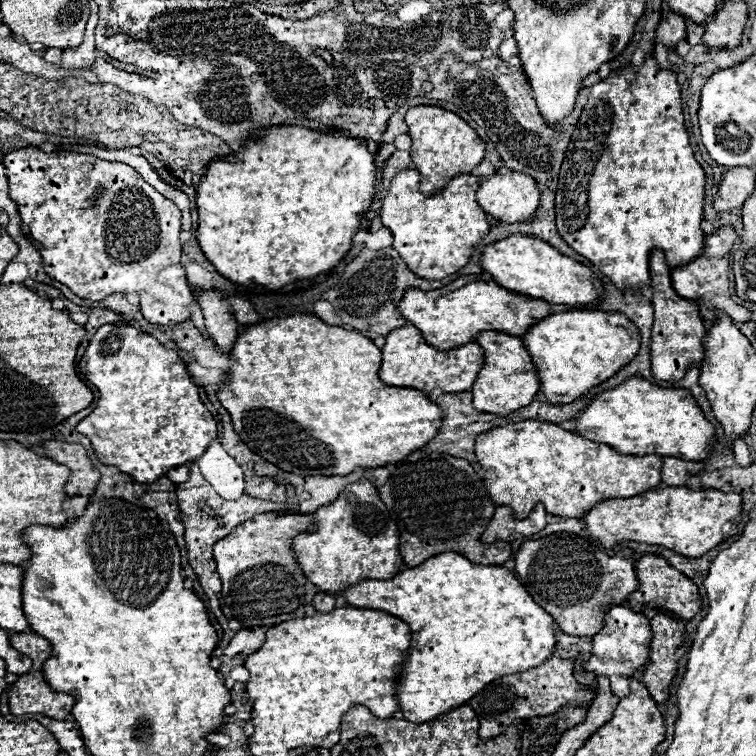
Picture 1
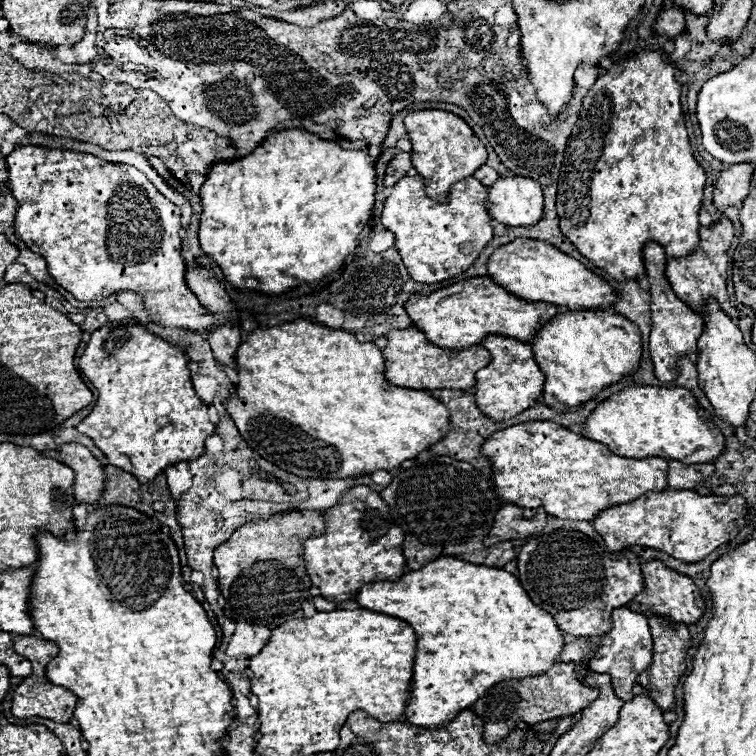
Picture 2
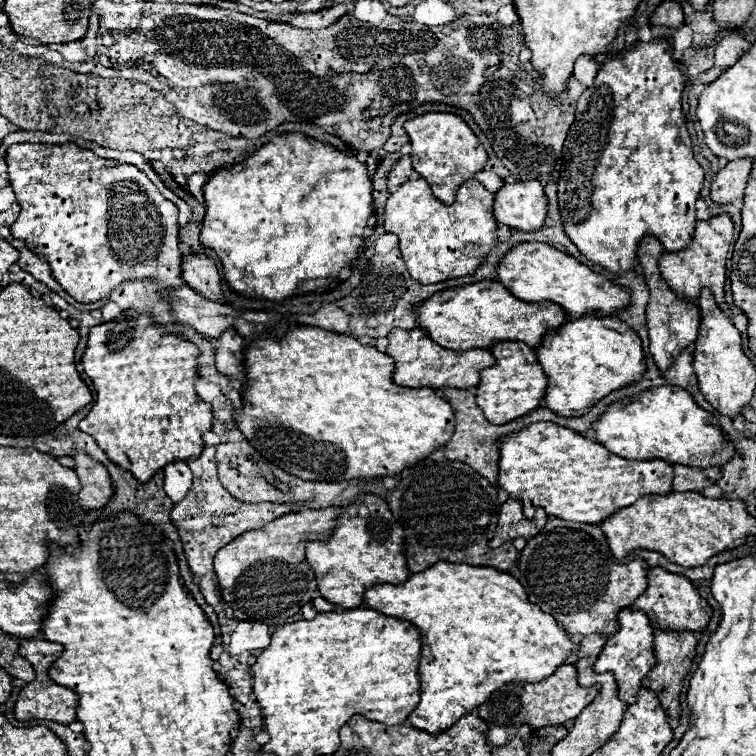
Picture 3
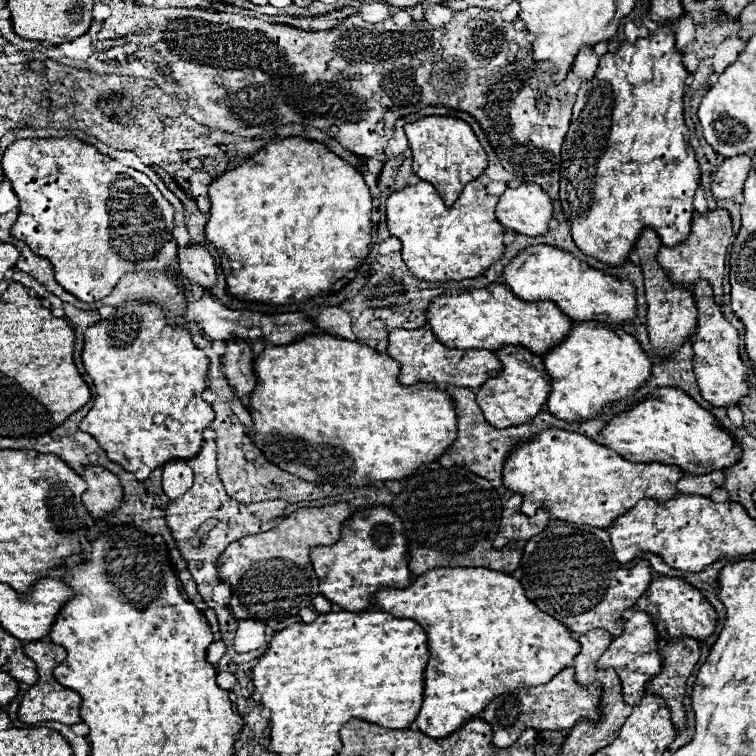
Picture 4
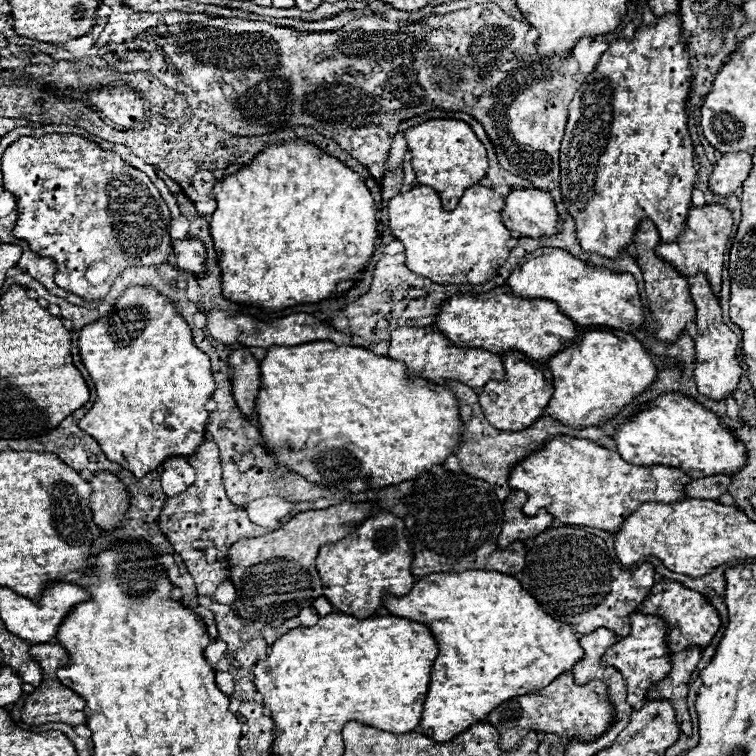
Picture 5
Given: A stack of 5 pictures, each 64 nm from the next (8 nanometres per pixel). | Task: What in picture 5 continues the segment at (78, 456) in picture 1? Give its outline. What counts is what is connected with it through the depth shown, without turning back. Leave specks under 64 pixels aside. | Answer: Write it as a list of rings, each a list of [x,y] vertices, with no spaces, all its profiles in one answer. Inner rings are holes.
[[[94,472],[88,482],[92,486],[92,494],[88,500],[94,522],[102,530],[112,532],[120,526],[122,514],[128,510],[130,496],[124,484],[110,472]]]

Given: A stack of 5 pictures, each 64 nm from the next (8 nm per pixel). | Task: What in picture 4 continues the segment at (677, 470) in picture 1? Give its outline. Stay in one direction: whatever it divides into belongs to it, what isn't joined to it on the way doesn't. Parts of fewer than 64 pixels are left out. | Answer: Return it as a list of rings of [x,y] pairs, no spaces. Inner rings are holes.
[[[714,470],[710,474],[702,474],[702,476],[694,476],[688,472],[682,472],[684,478],[680,478],[676,482],[676,488],[680,494],[702,494],[702,496],[710,496],[710,492],[714,488],[720,488],[724,484],[724,472],[722,470]]]

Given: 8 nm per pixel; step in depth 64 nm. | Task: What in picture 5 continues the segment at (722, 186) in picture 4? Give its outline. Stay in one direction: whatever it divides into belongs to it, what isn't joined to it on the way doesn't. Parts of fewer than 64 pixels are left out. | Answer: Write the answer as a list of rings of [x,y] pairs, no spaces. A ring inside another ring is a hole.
[[[746,152],[724,154],[714,166],[714,172],[710,174],[710,190],[716,196],[736,194],[742,188],[742,182],[748,178],[750,168],[752,168],[750,154]]]

